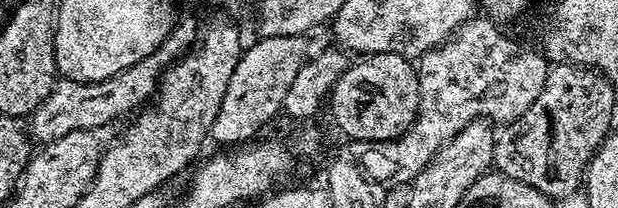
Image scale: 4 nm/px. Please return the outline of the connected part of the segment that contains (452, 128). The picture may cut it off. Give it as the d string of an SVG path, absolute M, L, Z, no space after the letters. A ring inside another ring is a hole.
M478 20L467 21L449 41L417 58L422 107L408 131L395 141L361 142L356 160L371 181L382 187L413 182L468 123L483 119L512 122L544 91L551 62L541 52L525 49L521 40L510 45L514 37L502 34L493 20ZM434 92L442 93L442 97L434 97Z

